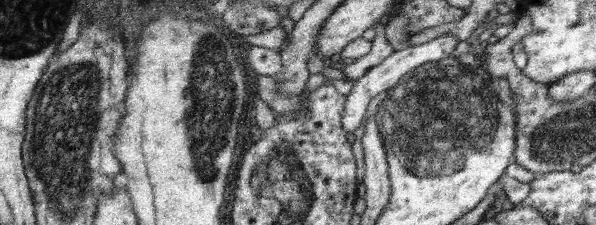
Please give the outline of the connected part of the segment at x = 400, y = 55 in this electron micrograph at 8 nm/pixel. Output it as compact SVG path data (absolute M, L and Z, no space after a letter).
M445 33L428 43L395 50L382 64L368 70L364 76L353 82L352 89L346 96L344 113L341 117L343 130L345 132L355 132L355 130L361 126L361 122L363 122L363 118L365 118L365 114L367 114L367 106L369 102L371 102L371 98L375 98L377 94L381 94L384 90L388 91L392 89L398 80L410 70L416 69L427 62L437 62L443 58L453 57L454 54L452 52L455 50L455 46L458 42L460 41L458 41L457 37L451 33Z

